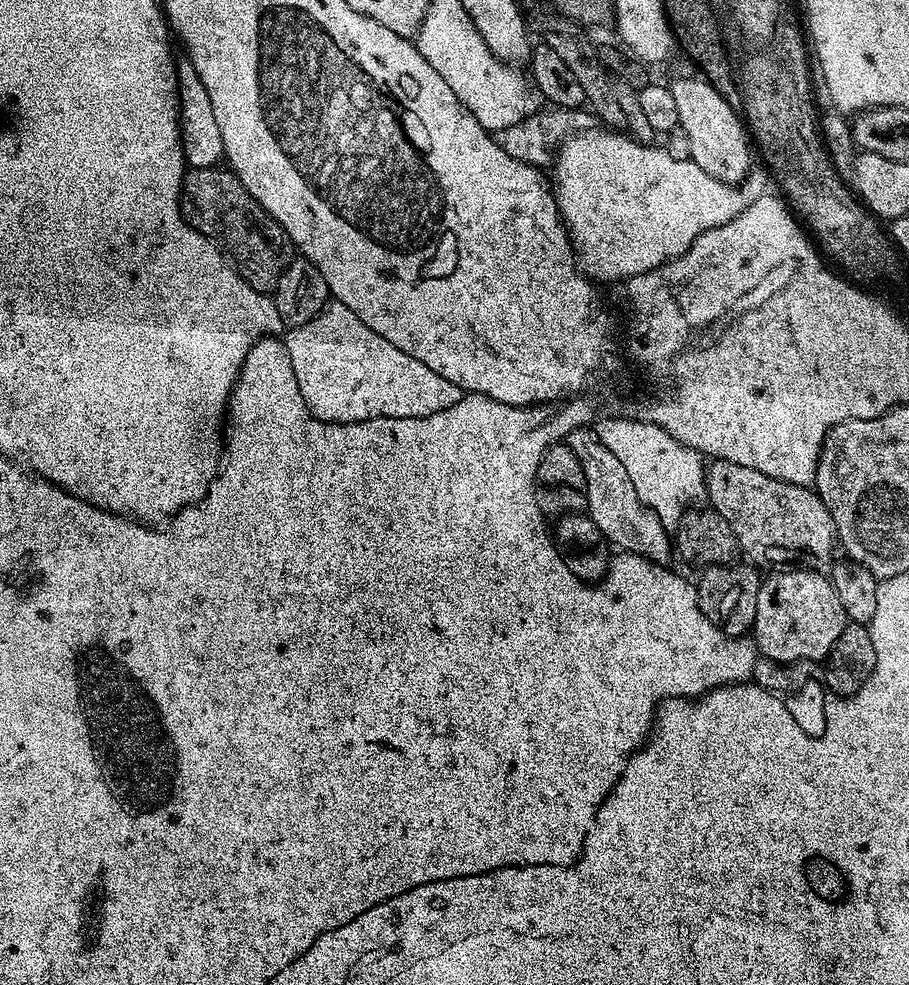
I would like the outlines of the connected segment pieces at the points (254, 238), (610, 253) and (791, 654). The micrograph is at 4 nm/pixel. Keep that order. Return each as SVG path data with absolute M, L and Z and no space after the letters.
M227 167L215 168L188 168L184 173L184 184L180 188L180 212L184 220L194 230L198 230L207 240L211 240L225 257L230 258L237 274L245 280L250 287L259 292L275 293L278 278L286 270L286 266L294 259L294 249L291 240L284 233L284 227L242 186L242 182Z
M616 130L583 132L560 145L555 154L554 169L556 168L556 180L554 176L554 195L556 197L556 205L560 211L560 218L564 222L564 227L568 230L568 237L572 239L572 251L576 254L577 265L582 269L583 275L593 282L599 282L599 280L627 282L632 276L653 272L658 266L662 266L682 254L686 254L686 250L690 250L690 246L699 236L706 234L706 230L714 230L718 226L730 222L739 212L746 210L746 206L750 206L750 202L754 202L758 197L765 195L764 180L756 173L756 170L749 171L739 186L723 184L718 182L718 178L710 178L710 174L706 174L706 170L702 170L702 166L695 164L691 158L679 160L666 150L648 152L652 150L641 144L639 140L628 134L623 135L619 136Z
M803 566L772 570L760 581L754 639L759 655L778 664L797 660L827 661L838 634L850 623L831 579L823 571Z

